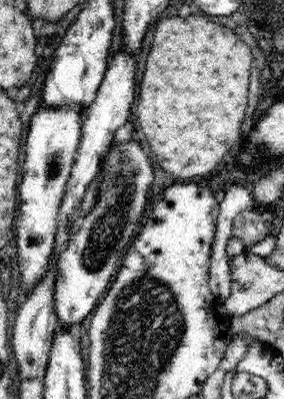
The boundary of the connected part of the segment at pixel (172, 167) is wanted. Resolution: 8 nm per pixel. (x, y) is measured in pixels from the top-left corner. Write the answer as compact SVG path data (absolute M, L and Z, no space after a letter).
M204 16L188 18L164 18L156 24L152 48L148 52L146 70L138 92L138 122L148 138L152 154L158 164L178 179L206 176L228 150L236 144L242 130L242 120L246 112L248 96L248 76L250 76L252 54L248 46L226 26L214 24Z

